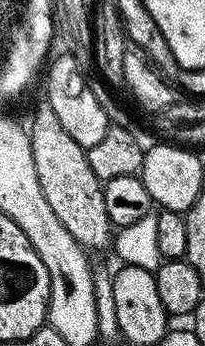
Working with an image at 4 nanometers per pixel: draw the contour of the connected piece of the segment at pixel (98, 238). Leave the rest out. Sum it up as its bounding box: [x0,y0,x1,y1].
[28,97,112,253]

